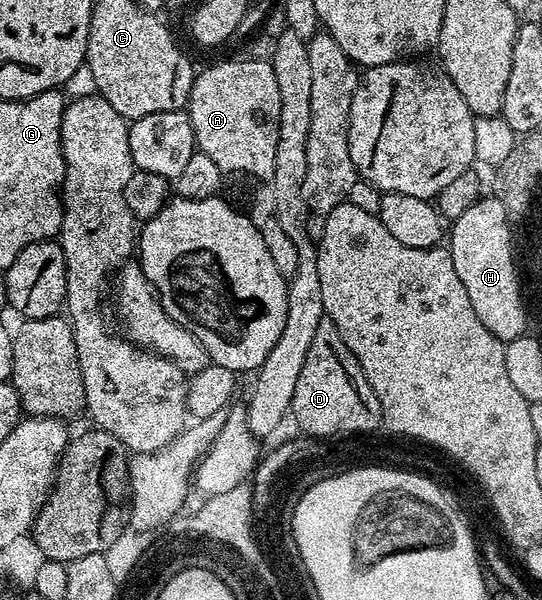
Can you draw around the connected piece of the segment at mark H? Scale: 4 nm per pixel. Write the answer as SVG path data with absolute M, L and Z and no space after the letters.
M486 197L470 205L462 217L451 220L450 250L454 261L454 273L458 273L462 285L466 285L466 293L470 296L470 305L474 305L474 313L478 313L478 321L494 333L494 337L502 340L517 339L520 336L520 323L525 322L524 315L520 315L520 299L516 299L516 279L512 279L512 259L506 253L506 229L504 228L504 211L499 205L491 205Z

